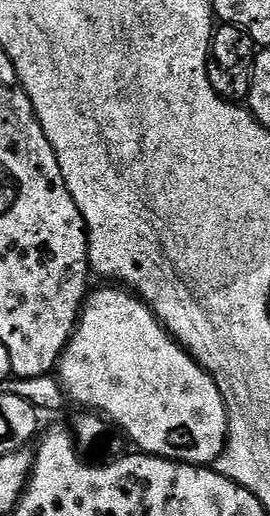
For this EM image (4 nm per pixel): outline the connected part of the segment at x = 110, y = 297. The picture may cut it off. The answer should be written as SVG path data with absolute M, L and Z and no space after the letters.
M125 287L105 288L109 289L94 288L92 292L88 294L87 300L81 310L77 328L74 329L72 337L70 337L69 342L65 344L65 349L61 353L59 380L66 398L72 403L74 401L77 405L85 405L81 407L84 407L86 410L92 411L98 415L104 415L121 430L122 434L124 434L132 444L134 441L134 443L141 448L138 450L140 450L142 454L151 457L162 457L168 461L181 461L185 465L212 466L220 459L222 453L224 453L225 441L229 437L227 407L225 406L223 395L215 383L215 379L211 379L211 375L208 371L205 370L168 331L166 331L165 326L161 324L161 320L149 310L149 306L146 305L140 297L134 295Z

